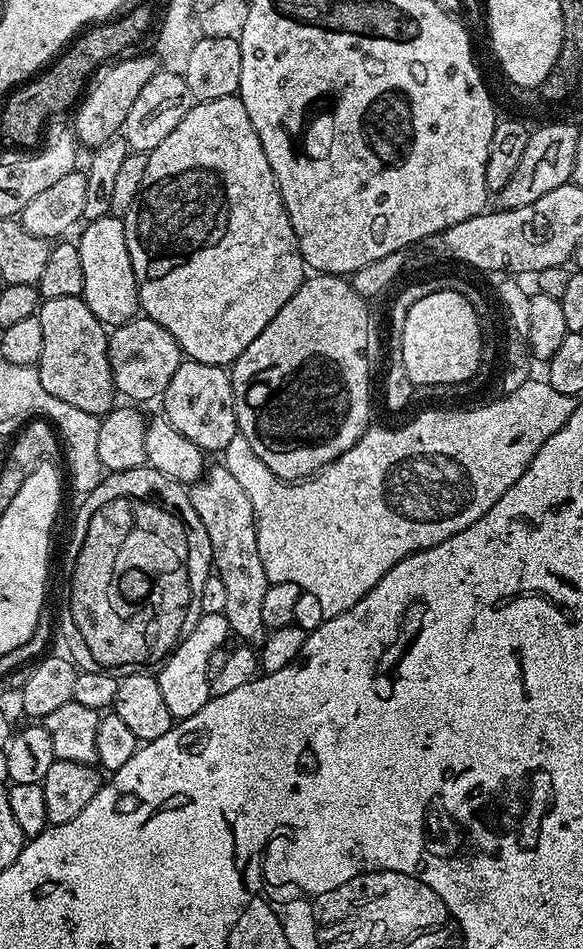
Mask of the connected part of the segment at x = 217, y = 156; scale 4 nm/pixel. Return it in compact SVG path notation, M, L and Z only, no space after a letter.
M239 95L193 103L186 118L182 118L182 122L178 122L178 126L170 130L168 137L163 142L158 142L153 152L148 153L142 190L138 190L138 198L134 198L123 221L126 250L130 250L130 262L134 266L134 278L143 315L158 322L158 326L170 330L181 353L189 360L231 366L240 357L242 350L246 350L246 346L250 346L250 342L254 342L254 338L258 338L258 334L262 334L262 330L270 326L274 314L278 314L278 310L282 310L282 306L290 302L292 295L300 289L300 285L306 279L306 265L300 253L298 238L294 234L294 226L290 226L290 218L282 202L274 170L270 170L266 150L262 150L262 142L250 122L250 114L246 114L246 106L242 106Z

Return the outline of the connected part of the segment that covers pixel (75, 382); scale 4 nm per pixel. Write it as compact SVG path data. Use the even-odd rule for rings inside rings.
M78 296L44 300L38 315L42 322L42 358L38 365L42 386L54 398L62 398L62 402L70 402L70 406L78 406L86 414L107 416L117 403L118 393L110 370L105 325L94 318L90 306Z

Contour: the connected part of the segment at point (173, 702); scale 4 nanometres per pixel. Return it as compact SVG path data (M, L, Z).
M222 612L203 614L200 621L180 640L180 645L159 665L156 681L162 686L162 698L169 708L173 721L190 718L190 714L198 714L202 706L210 699L210 673L214 668L212 655L230 640L228 623Z

